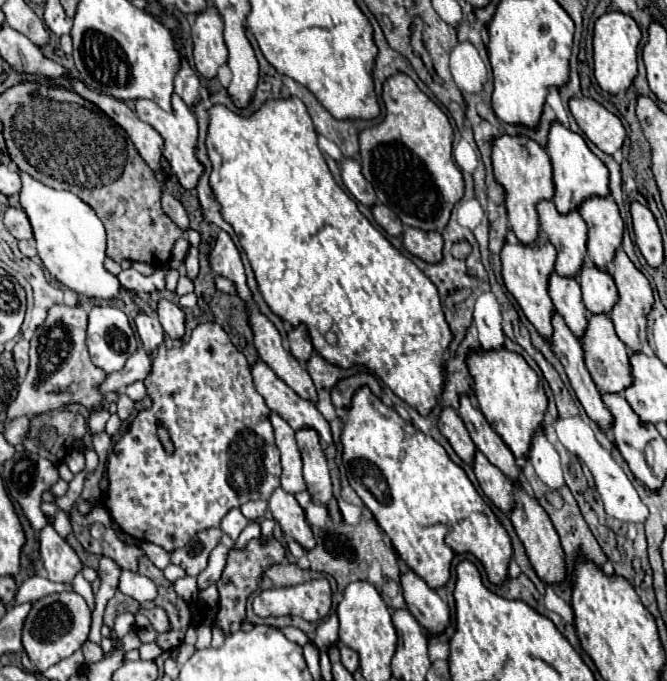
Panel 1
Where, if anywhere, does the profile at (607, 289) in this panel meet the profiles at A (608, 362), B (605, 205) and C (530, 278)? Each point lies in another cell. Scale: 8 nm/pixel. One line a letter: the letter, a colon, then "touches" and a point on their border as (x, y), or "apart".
A: touches (598, 315)
B: touches (599, 268)
C: apart

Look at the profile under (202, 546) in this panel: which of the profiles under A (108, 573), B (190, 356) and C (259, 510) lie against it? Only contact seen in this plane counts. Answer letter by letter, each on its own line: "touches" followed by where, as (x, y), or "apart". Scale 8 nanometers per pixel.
A: apart
B: touches (193, 536)
C: apart

